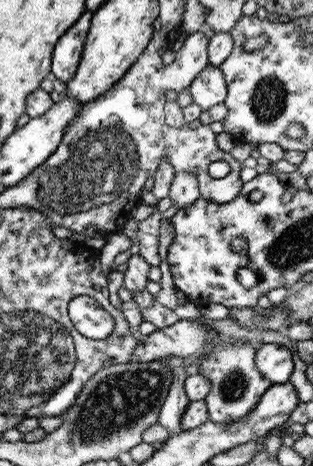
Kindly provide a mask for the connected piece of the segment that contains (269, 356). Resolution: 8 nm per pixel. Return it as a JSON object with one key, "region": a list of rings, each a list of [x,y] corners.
{"region":[[[262,343],[255,352],[254,366],[270,384],[288,381],[294,362],[290,350],[276,343]]]}

